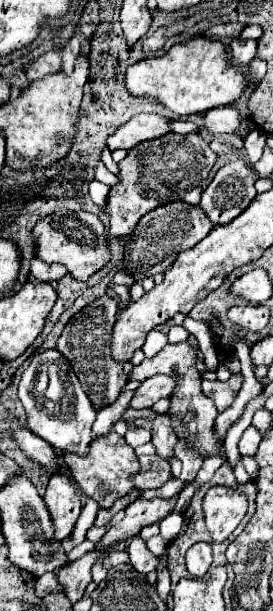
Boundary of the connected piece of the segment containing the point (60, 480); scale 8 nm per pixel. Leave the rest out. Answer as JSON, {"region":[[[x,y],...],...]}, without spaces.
{"region":[[[55,473],[49,479],[45,505],[49,509],[53,527],[55,527],[55,541],[63,541],[73,533],[77,517],[81,513],[81,497],[75,485],[69,481],[67,475]]]}

